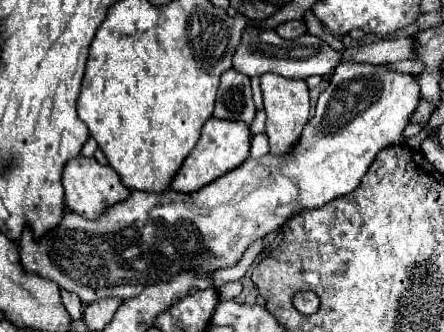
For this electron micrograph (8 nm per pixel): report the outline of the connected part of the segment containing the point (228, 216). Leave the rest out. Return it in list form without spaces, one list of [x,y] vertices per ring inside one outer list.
[[[341,63],[335,69],[329,87],[317,101],[315,117],[309,119],[303,135],[289,153],[267,153],[261,159],[249,157],[245,163],[241,163],[237,169],[231,169],[215,183],[209,183],[203,189],[187,195],[177,191],[133,191],[125,201],[115,203],[97,219],[83,219],[71,209],[65,209],[59,225],[39,239],[33,235],[29,225],[25,227],[21,239],[17,241],[21,265],[27,273],[55,281],[59,289],[75,293],[85,305],[107,297],[119,297],[121,301],[127,301],[137,297],[147,285],[157,285],[159,281],[179,275],[179,269],[195,275],[211,275],[217,269],[235,267],[243,259],[243,253],[249,249],[249,245],[265,239],[291,217],[303,213],[305,209],[319,209],[327,205],[327,201],[351,193],[361,183],[361,177],[367,173],[375,155],[401,139],[417,103],[419,85],[413,75],[385,71],[381,65]]]

